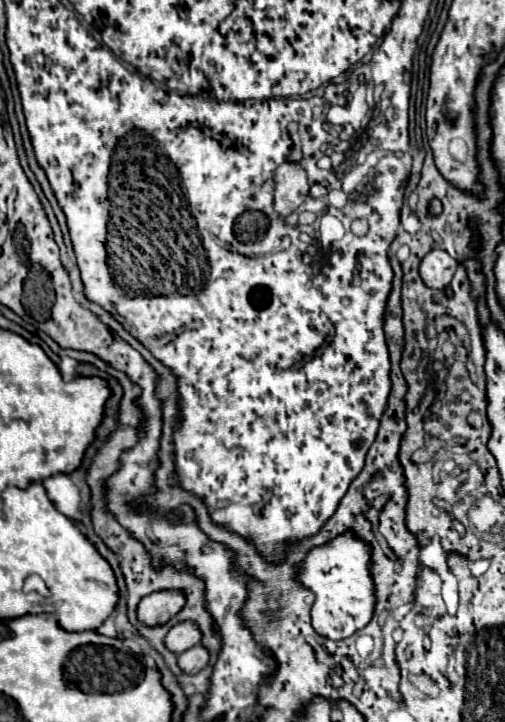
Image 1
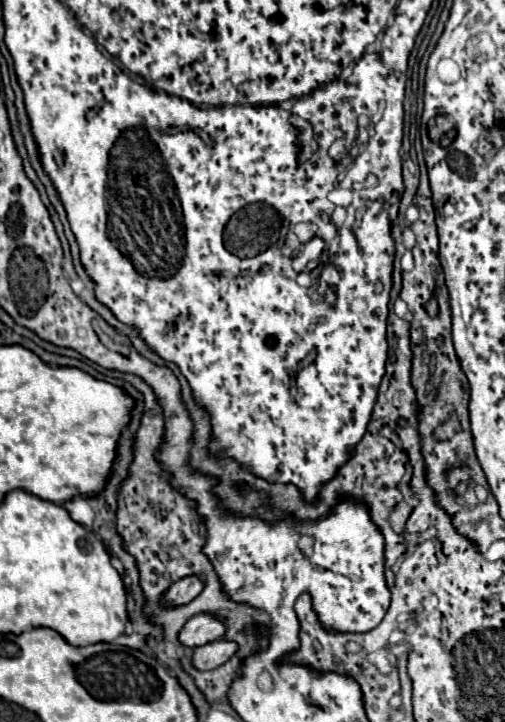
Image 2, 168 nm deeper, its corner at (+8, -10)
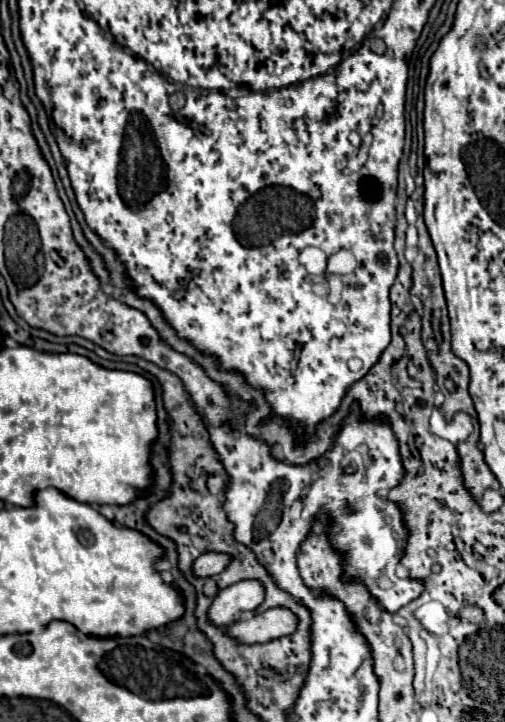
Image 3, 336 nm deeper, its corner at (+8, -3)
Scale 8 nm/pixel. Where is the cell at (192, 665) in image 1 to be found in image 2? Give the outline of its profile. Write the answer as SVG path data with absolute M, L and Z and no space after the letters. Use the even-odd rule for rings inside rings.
M224 639L212 641L212 643L206 643L206 645L194 649L192 663L198 671L210 671L210 669L216 669L218 665L222 665L234 651L236 651L236 645L230 641L224 641Z

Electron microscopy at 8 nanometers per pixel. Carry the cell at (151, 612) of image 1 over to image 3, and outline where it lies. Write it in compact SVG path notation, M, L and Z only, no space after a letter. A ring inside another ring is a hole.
M204 552L194 564L194 574L196 576L220 574L230 564L230 560L232 560L232 556L224 554L224 552Z

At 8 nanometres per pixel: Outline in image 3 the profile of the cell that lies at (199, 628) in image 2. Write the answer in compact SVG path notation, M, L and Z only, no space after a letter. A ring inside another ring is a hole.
M240 580L224 588L210 606L210 620L216 626L230 626L264 602L264 584L260 580Z

